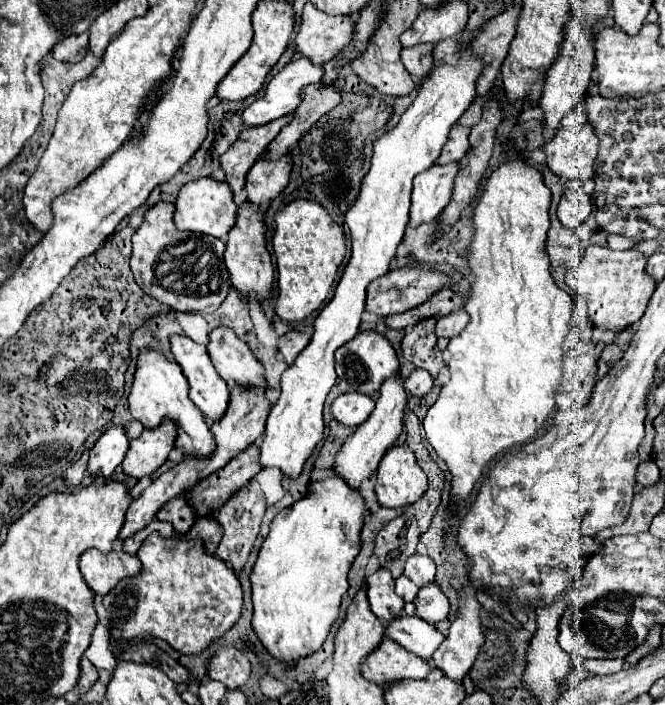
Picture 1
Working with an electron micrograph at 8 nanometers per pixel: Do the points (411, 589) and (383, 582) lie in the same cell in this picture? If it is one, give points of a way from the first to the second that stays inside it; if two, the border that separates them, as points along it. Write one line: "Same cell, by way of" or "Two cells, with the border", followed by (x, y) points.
Two cells, with the border (395, 580), (397, 595), (400, 595), (406, 602)

